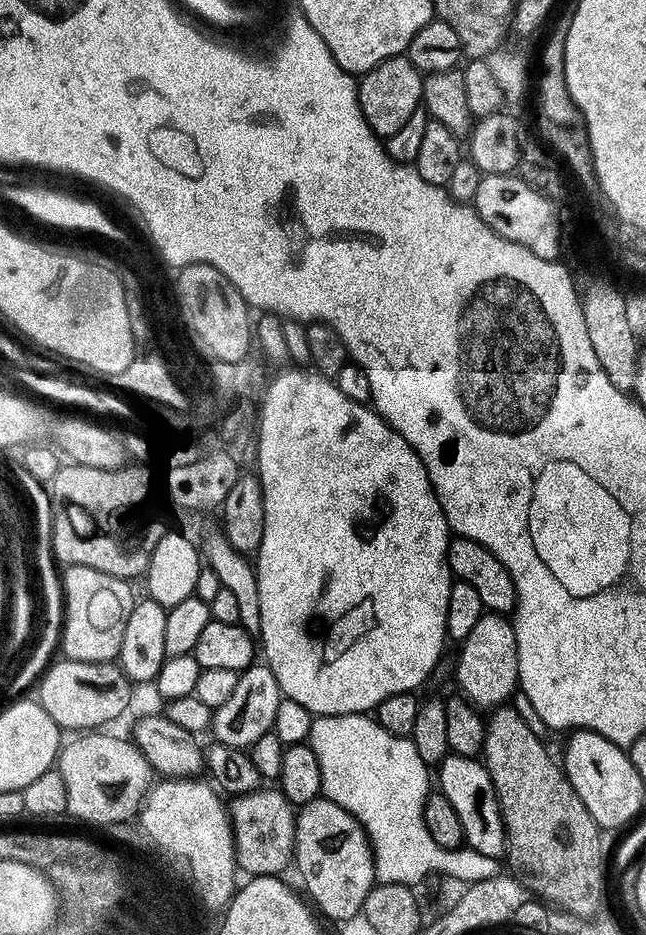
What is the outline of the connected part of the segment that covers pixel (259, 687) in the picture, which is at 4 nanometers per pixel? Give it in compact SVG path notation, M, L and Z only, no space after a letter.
M252 664L240 672L237 689L227 702L213 709L210 734L218 744L249 749L263 735L271 733L274 718L277 717L282 693L277 679L266 664Z

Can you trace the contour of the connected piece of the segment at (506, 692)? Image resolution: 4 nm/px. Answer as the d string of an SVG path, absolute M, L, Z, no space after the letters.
M486 612L478 620L474 629L470 630L464 641L460 644L460 654L455 661L454 682L457 682L462 690L461 695L475 707L482 710L490 710L503 705L512 692L515 693L519 683L517 674L517 636L514 634L511 621L501 613Z

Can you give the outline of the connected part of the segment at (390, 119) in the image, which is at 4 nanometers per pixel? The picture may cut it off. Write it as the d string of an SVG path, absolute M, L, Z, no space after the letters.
M407 55L386 58L359 77L356 89L360 110L375 136L387 138L404 131L410 114L424 99L424 76L408 61Z

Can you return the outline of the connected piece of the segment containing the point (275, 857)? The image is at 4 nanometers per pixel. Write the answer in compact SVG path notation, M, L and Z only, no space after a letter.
M267 786L261 787L259 790L249 793L245 796L233 796L227 801L226 807L228 809L228 818L231 821L232 827L232 843L236 849L236 867L242 873L245 872L245 877L251 878L254 876L280 876L284 874L284 871L289 871L290 865L293 863L292 859L292 847L296 841L296 813L297 809L290 803L290 801L284 796L284 793L277 790L275 787L267 788Z

